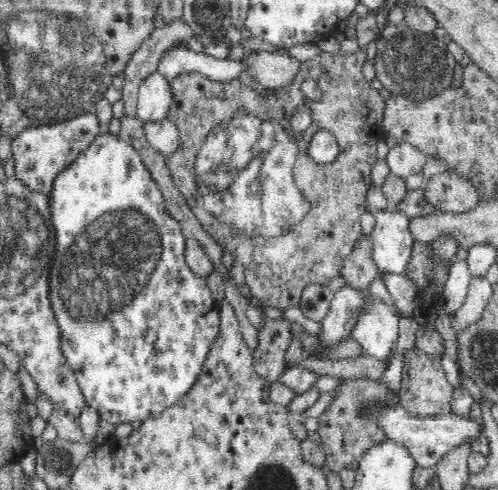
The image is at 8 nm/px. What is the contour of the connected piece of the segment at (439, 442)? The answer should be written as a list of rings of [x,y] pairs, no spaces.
[[[399,402],[392,404],[390,408],[384,408],[384,412],[372,412],[372,417],[379,418],[386,437],[395,437],[410,448],[412,458],[415,458],[417,466],[433,470],[437,462],[449,451],[464,442],[472,442],[482,434],[482,424],[456,414],[438,414],[432,417],[412,417],[404,411]]]

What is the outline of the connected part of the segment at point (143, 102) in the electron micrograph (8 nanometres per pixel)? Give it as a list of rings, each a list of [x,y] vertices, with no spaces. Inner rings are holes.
[[[157,70],[140,82],[136,116],[146,123],[159,123],[167,118],[173,101],[171,84]]]

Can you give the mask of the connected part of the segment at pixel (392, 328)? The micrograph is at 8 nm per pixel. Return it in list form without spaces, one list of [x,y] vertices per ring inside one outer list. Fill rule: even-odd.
[[[368,287],[358,291],[361,294],[360,314],[349,338],[358,342],[365,354],[389,360],[399,336],[396,310],[373,298]]]

